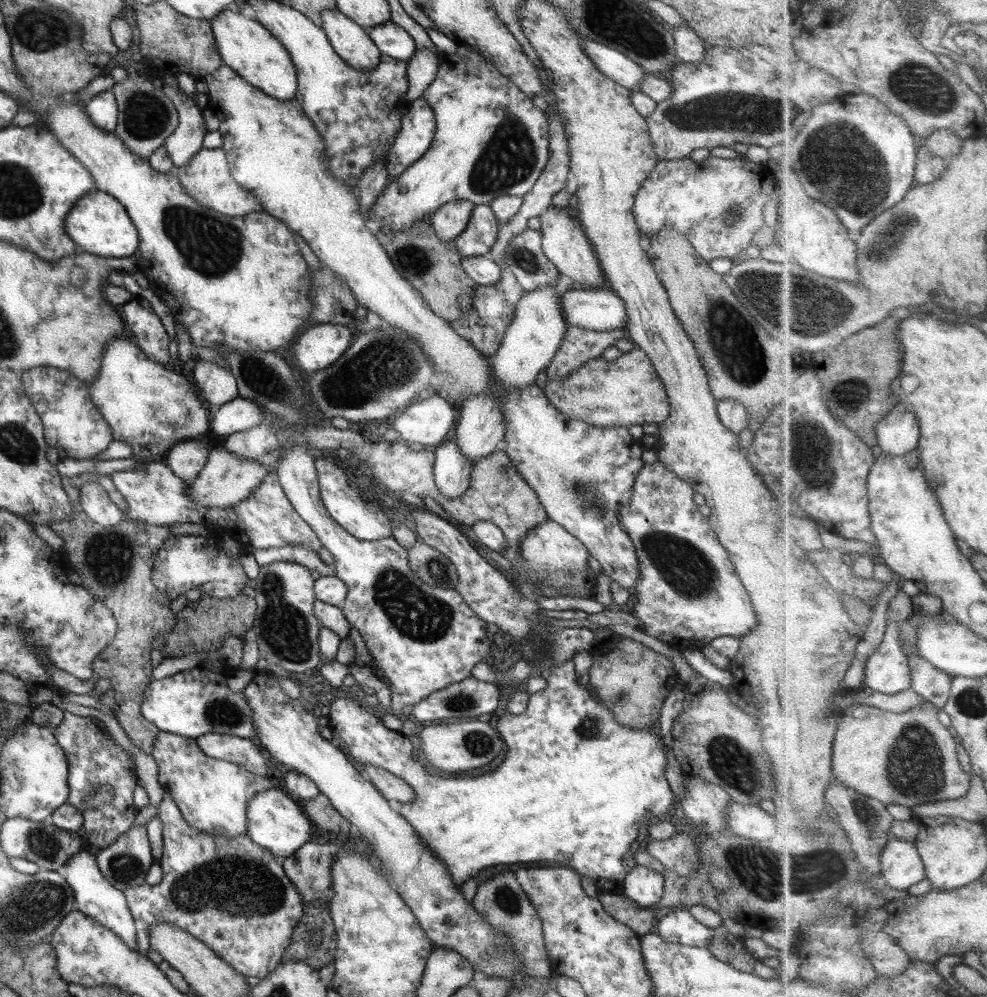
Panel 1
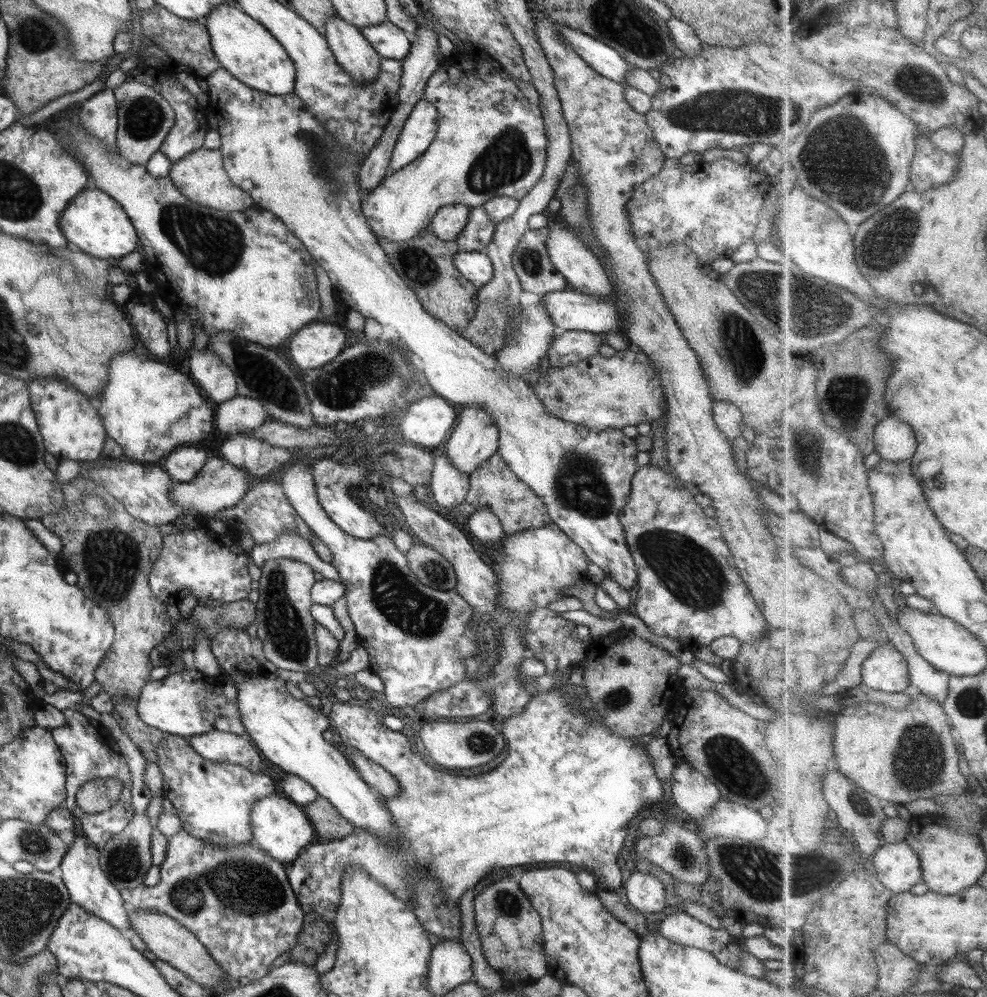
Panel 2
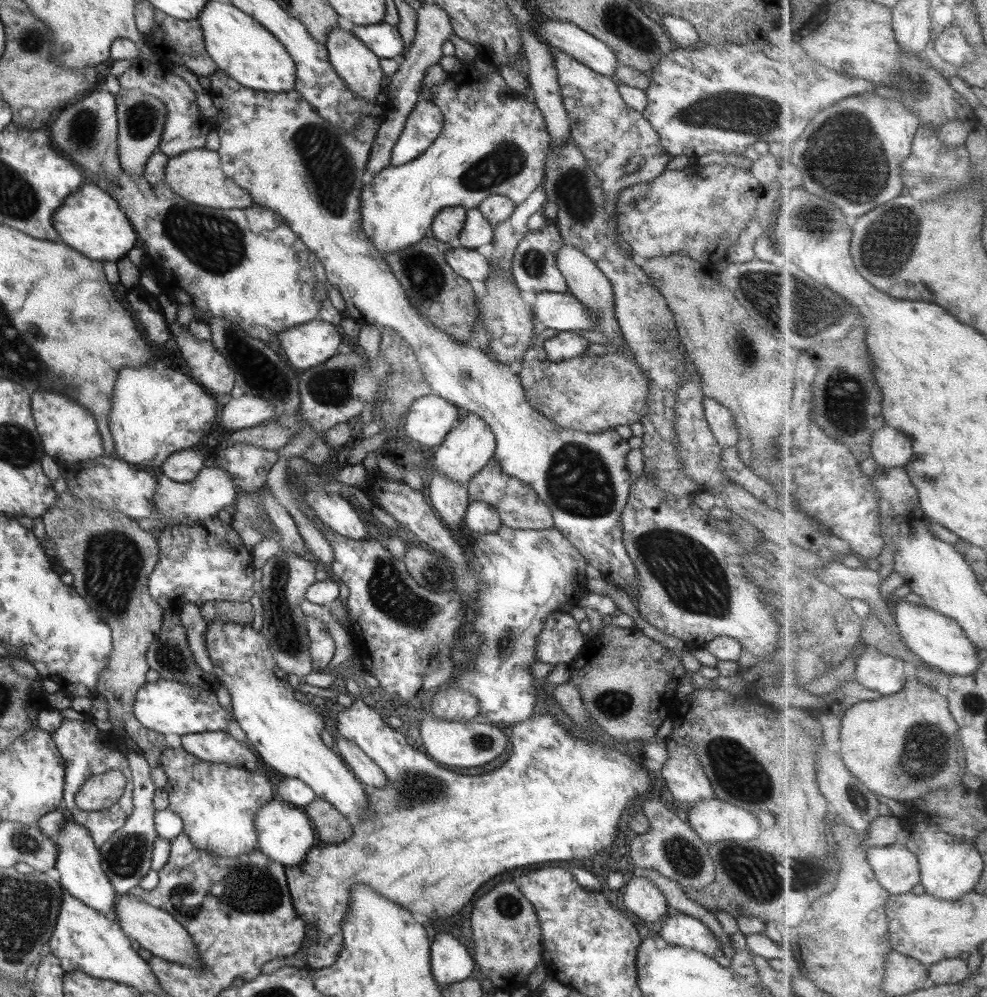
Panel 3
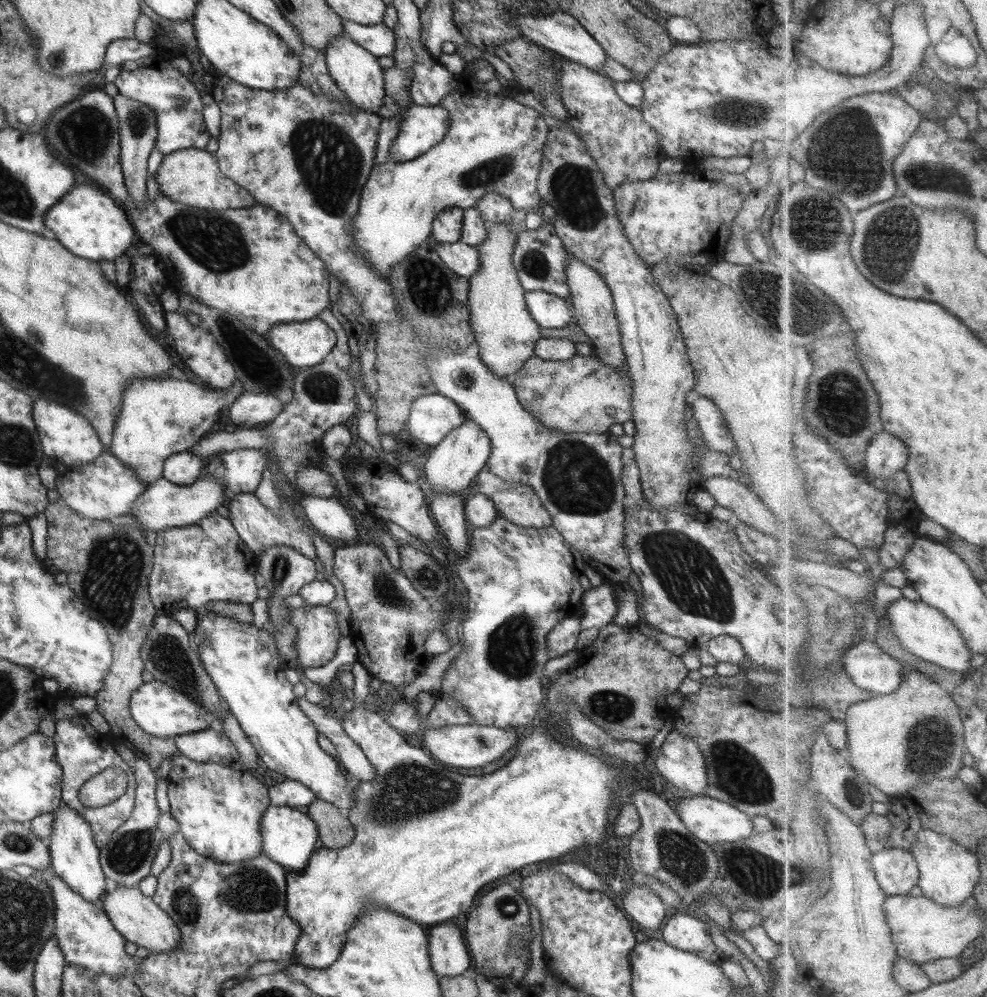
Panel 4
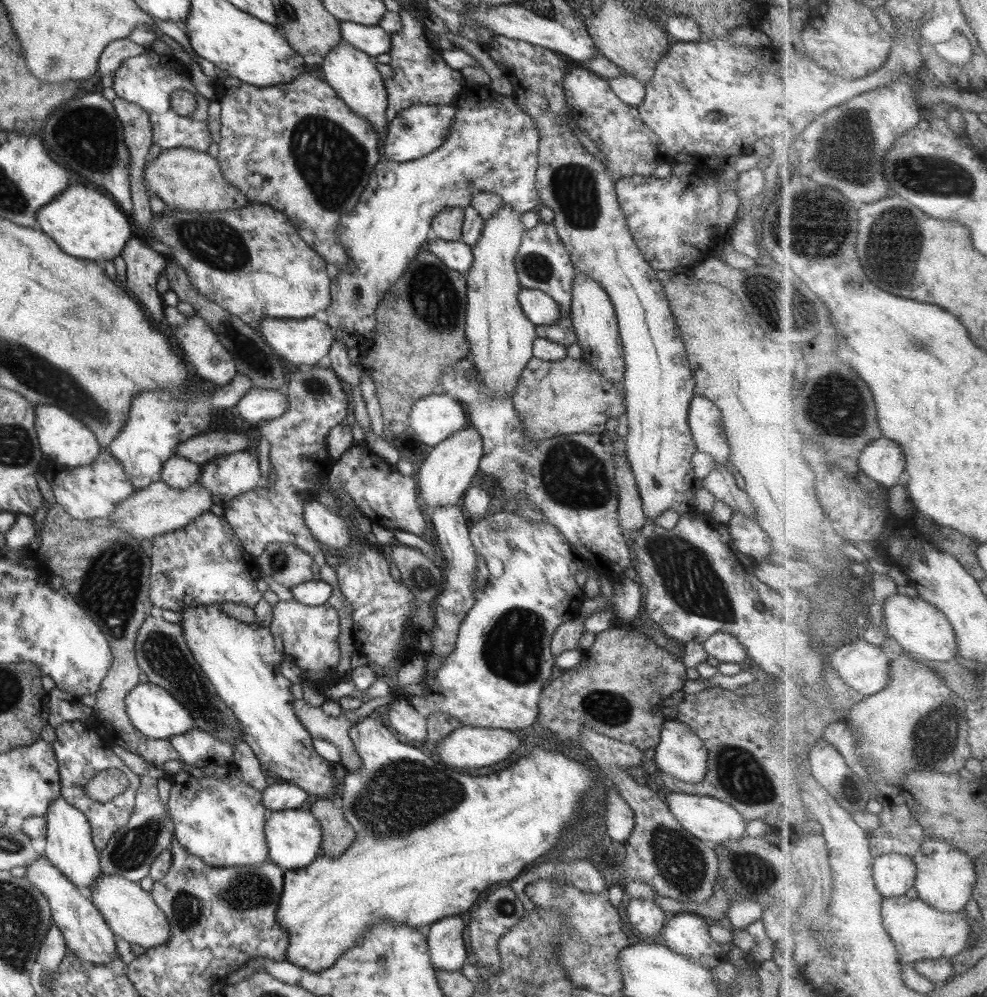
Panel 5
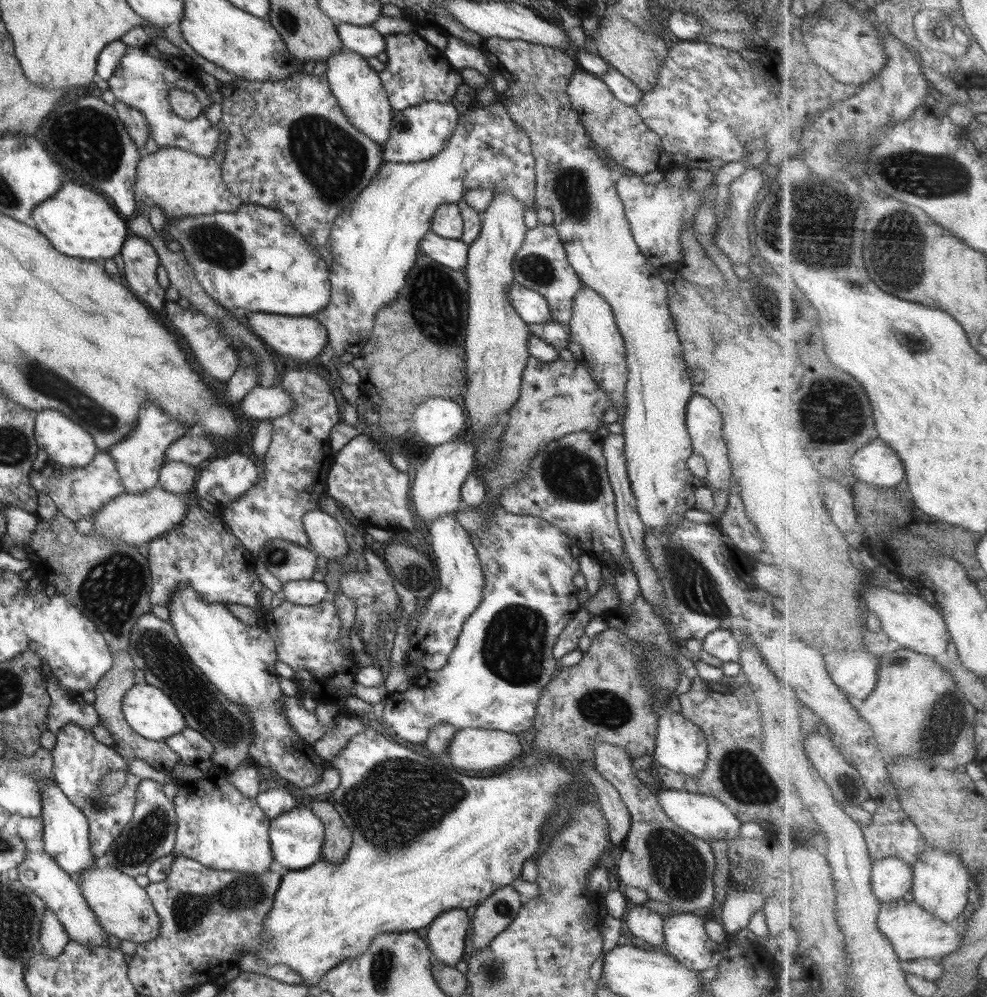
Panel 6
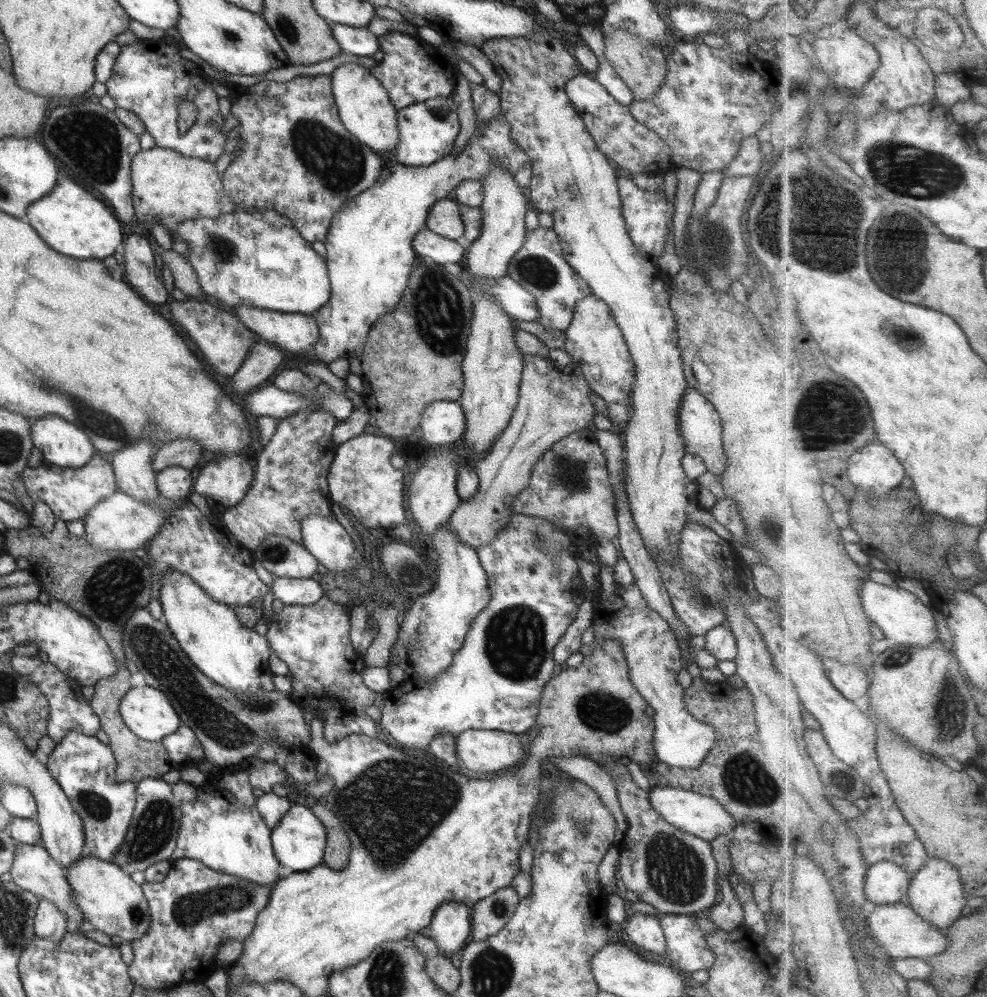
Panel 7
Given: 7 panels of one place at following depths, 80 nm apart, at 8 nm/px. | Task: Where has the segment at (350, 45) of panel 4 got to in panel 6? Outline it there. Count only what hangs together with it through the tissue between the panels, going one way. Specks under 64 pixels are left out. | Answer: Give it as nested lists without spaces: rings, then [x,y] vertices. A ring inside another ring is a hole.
[[[345,48],[331,56],[325,63],[328,65],[328,69],[323,74],[329,82],[332,94],[344,111],[347,121],[375,144],[383,146],[391,135],[390,127],[393,123],[394,110],[390,106],[379,72],[368,64],[364,56]]]

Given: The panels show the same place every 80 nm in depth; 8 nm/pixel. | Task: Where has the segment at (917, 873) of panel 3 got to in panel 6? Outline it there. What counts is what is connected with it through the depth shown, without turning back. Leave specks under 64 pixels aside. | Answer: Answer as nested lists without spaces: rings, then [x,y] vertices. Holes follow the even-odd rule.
[[[886,858],[875,862],[874,891],[882,902],[899,901],[914,889],[915,867],[900,858]]]

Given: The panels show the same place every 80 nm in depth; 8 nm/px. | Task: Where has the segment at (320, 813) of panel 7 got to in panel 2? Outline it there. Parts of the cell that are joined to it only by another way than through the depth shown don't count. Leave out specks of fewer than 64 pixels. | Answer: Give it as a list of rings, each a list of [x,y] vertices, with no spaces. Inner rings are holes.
[[[320,795],[302,807],[312,827],[322,838],[329,841],[342,841],[355,830],[355,827]]]

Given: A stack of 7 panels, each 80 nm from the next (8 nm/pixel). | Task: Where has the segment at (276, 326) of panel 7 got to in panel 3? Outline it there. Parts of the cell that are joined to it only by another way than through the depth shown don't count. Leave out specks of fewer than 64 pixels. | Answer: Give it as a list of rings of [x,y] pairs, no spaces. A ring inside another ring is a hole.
[[[316,318],[284,330],[273,346],[280,346],[280,352],[286,354],[292,366],[307,370],[336,356],[338,347],[346,341],[344,336],[342,330]]]

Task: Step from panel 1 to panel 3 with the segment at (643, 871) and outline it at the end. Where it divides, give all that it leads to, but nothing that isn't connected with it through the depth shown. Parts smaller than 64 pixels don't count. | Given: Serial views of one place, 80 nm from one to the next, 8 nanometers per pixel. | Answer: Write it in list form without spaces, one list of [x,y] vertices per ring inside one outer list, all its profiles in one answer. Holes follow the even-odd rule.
[[[632,877],[618,897],[630,912],[634,912],[645,923],[658,922],[659,924],[668,912],[666,897],[648,878]]]

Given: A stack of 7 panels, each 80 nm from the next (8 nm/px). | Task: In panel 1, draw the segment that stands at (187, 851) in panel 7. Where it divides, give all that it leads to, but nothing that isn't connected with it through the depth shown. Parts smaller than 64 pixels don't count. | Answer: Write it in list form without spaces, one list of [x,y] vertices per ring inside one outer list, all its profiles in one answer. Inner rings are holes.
[[[160,730],[151,755],[158,765],[160,784],[182,811],[184,821],[200,833],[216,834],[221,838],[246,835],[248,801],[255,794],[272,788],[268,778],[258,776],[243,766],[206,756],[198,748],[195,738]]]

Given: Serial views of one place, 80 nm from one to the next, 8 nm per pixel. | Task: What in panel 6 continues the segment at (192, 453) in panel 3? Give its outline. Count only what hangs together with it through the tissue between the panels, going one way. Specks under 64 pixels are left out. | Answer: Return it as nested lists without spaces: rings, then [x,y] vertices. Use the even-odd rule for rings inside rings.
[[[168,460],[159,471],[159,486],[172,494],[184,494],[194,490],[198,469],[184,462]]]

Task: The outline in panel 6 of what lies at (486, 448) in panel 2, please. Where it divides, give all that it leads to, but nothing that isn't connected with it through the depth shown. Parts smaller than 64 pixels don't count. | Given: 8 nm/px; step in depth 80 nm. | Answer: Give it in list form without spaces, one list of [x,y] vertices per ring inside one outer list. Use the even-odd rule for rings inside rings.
[[[463,434],[462,439],[455,438],[446,444],[435,446],[426,462],[416,468],[414,480],[410,484],[409,499],[414,510],[416,510],[416,516],[422,522],[429,524],[445,514],[468,508],[461,499],[461,488],[465,484],[468,474],[472,474],[476,468],[472,439],[474,441],[474,435],[465,437]]]

